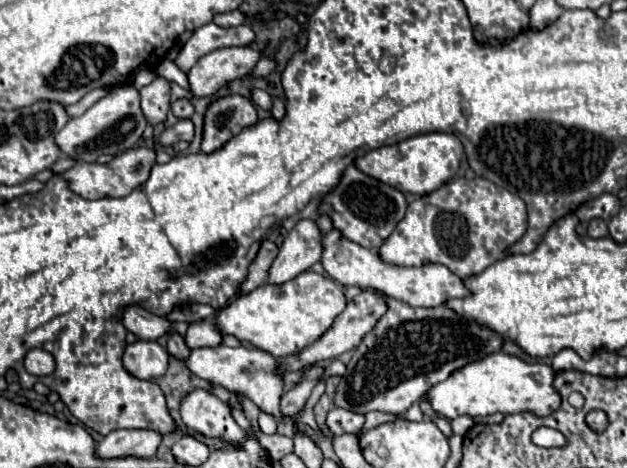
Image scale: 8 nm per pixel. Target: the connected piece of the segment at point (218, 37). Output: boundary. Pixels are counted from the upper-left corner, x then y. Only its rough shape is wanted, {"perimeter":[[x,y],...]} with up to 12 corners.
{"perimeter":[[248,24],[194,30],[174,64],[188,72],[216,48],[248,46],[256,34]]}

